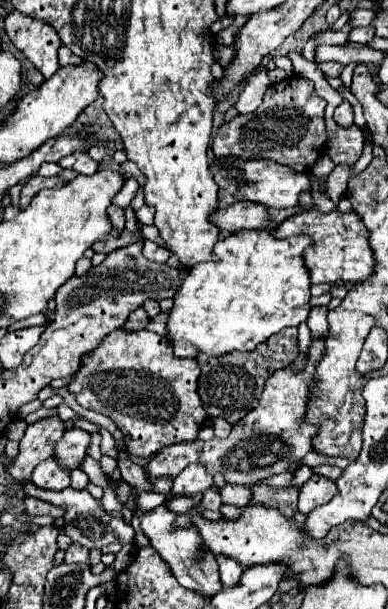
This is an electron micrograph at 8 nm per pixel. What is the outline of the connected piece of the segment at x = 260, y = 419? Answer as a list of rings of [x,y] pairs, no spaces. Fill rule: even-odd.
[[[312,340],[312,356],[308,360],[308,366],[304,372],[294,372],[294,368],[282,368],[276,370],[264,388],[262,400],[258,408],[248,412],[230,432],[228,438],[214,438],[212,442],[182,442],[174,446],[162,448],[154,460],[146,466],[146,472],[150,476],[176,476],[180,474],[188,464],[202,464],[210,474],[222,472],[228,484],[254,484],[262,478],[270,478],[274,474],[286,472],[286,468],[292,464],[284,460],[284,454],[290,454],[294,460],[300,460],[304,454],[312,450],[312,434],[314,426],[306,426],[306,422],[300,424],[302,416],[306,414],[306,404],[310,398],[310,384],[314,382],[314,366],[322,358],[324,352],[324,340]]]

